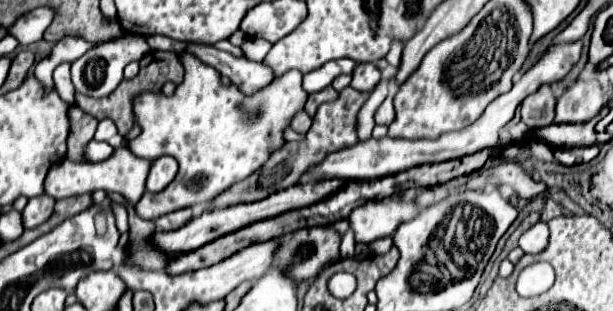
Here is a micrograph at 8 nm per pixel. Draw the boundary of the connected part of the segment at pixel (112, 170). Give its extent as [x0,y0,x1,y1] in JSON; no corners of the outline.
[45,147,151,205]

